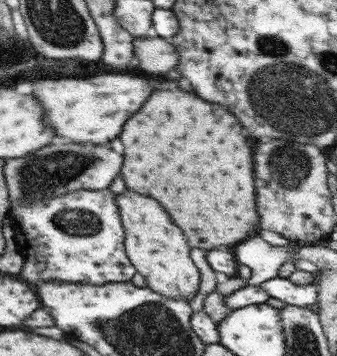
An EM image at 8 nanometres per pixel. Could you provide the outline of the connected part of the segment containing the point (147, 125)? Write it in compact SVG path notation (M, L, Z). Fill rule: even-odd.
M154 90L150 100L126 120L122 136L126 168L122 178L126 188L150 196L166 208L172 222L184 232L190 248L210 250L216 246L236 244L253 237L260 230L254 208L254 184L252 184L252 152L242 136L238 120L218 104L208 104L182 90Z

